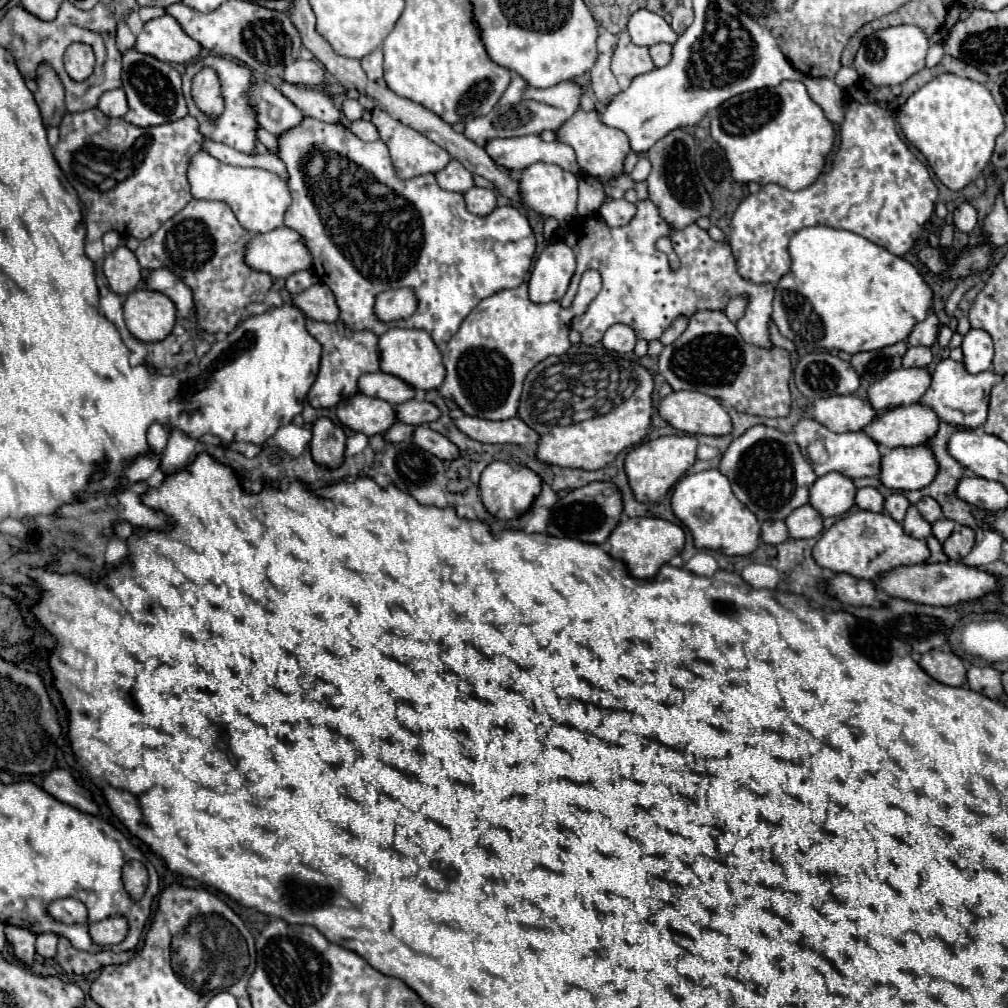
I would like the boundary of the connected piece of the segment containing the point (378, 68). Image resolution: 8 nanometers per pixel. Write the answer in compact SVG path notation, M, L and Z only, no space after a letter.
M376 49L376 51L372 51L370 55L366 55L362 59L362 69L366 71L368 79L374 79L376 81L376 79L382 77L382 63L384 63L382 49Z

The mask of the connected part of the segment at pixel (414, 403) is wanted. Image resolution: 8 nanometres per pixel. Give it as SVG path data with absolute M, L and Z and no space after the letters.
M412 399L412 401L406 401L406 403L398 405L396 415L402 423L418 427L418 425L426 425L426 423L436 421L440 417L440 409L434 403Z

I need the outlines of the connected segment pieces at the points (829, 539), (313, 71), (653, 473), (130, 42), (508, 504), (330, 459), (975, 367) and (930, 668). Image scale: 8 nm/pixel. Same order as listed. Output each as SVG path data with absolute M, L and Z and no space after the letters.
M858 509L824 531L814 545L812 555L820 567L830 569L832 573L848 573L852 577L876 581L876 575L884 575L884 571L892 571L892 567L924 563L930 557L930 551L926 541L904 533L902 523L896 523L890 515Z
M298 59L284 69L284 81L296 83L300 87L318 87L326 79L324 79L324 69L316 61Z
M670 435L650 439L638 447L634 447L624 461L626 475L630 487L640 503L656 503L660 501L676 483L678 479L694 465L698 451L698 439L692 435Z
M124 13L120 19L118 19L118 35L116 35L116 45L118 45L118 51L124 53L128 49L134 49L134 43L136 43L136 37L132 35L132 31L128 29L126 25L126 17L128 13Z
M490 463L480 477L480 493L486 509L500 517L512 519L522 515L540 493L540 479L530 467L512 467L510 463Z
M320 417L312 425L312 443L310 451L318 465L338 467L344 457L346 433L340 425L330 421L328 417Z
M970 329L968 335L964 335L962 351L964 351L964 365L966 365L968 373L988 371L992 367L994 343L986 331Z
M932 649L932 651L924 653L920 657L920 667L928 675L932 675L932 679L936 679L936 681L940 681L944 685L952 685L952 687L966 685L964 661L952 651Z

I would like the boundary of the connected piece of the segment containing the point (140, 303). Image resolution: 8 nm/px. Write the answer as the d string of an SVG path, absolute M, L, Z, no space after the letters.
M132 291L124 301L124 321L138 341L162 341L176 323L176 305L158 291Z

